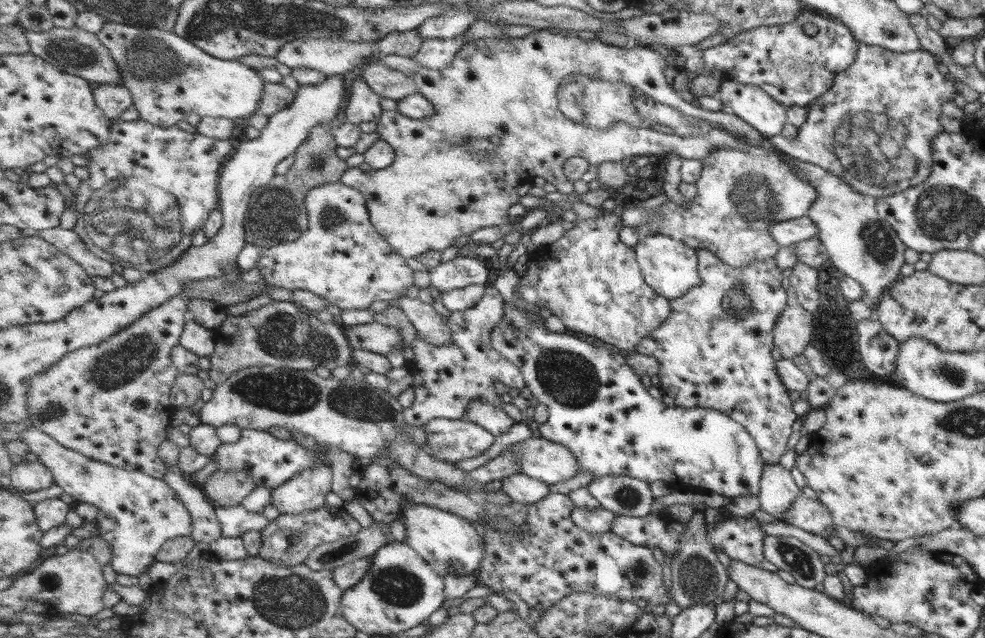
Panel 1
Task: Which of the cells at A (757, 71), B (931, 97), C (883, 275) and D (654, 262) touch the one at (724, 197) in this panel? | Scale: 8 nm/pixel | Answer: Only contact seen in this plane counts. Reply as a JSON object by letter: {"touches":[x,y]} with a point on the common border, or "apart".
{"A":"apart","B":{"touches":[777,149]},"C":{"touches":[805,181]},"D":{"touches":[670,236]}}

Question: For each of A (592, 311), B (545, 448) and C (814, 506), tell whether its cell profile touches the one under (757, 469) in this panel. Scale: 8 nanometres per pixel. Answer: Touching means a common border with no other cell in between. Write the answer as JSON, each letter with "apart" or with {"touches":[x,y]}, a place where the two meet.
{"A":{"touches":[616,347]},"B":{"touches":[565,448]},"C":"apart"}

